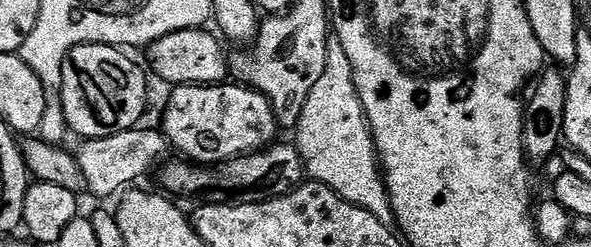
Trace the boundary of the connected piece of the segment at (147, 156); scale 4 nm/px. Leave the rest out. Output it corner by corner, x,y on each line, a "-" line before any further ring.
143,129
117,132
104,138
89,138
82,143
83,147
77,150
77,157
81,164
81,172
85,172
85,184
90,193
95,193
99,198
111,198
115,193
118,195
135,184
130,182
137,181
142,174
149,173
151,169
152,173
160,165
164,157
162,154
169,150
169,143
158,129

